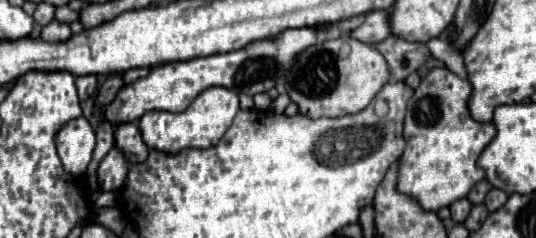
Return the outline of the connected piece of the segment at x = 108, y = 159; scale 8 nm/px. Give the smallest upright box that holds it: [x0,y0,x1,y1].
[98,146,128,190]

